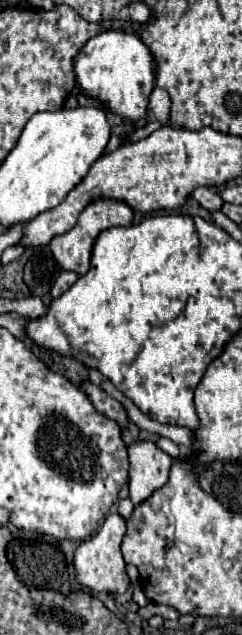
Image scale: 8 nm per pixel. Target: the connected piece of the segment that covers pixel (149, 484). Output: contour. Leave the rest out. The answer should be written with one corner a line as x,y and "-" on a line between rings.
139,441
129,447
129,499
133,505
141,505
153,495
157,487
163,487
169,479
171,457
163,453
151,441

